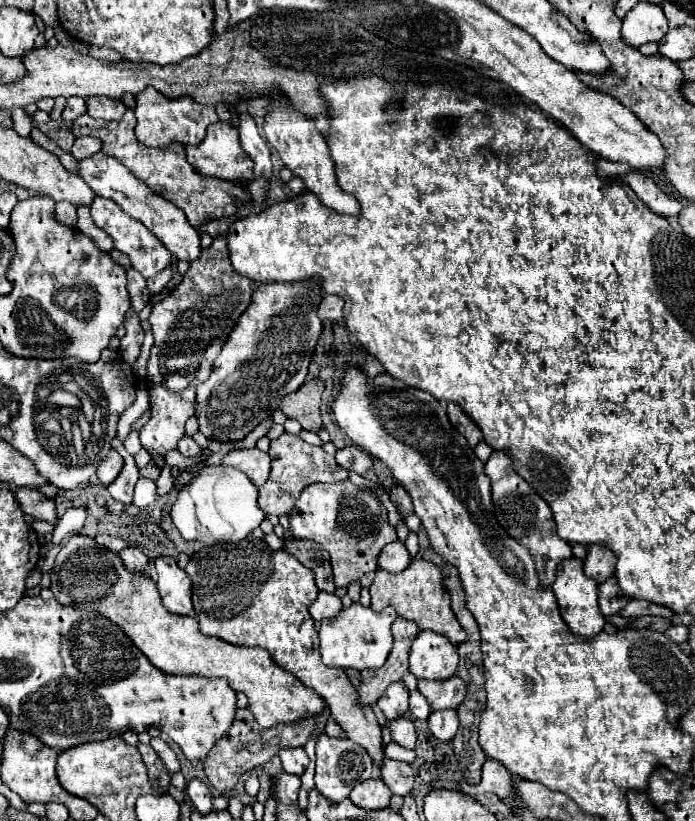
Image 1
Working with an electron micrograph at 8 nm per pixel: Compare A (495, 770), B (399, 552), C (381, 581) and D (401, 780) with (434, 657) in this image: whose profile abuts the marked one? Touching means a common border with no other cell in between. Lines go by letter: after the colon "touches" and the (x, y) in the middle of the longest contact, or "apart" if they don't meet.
A: apart
B: apart
C: touches (440, 634)
D: apart

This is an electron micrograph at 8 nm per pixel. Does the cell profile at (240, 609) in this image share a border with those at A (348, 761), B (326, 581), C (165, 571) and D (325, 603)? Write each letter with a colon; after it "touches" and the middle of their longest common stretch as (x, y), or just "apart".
A: touches (364, 749)
B: touches (304, 566)
C: touches (191, 591)
D: touches (310, 604)

